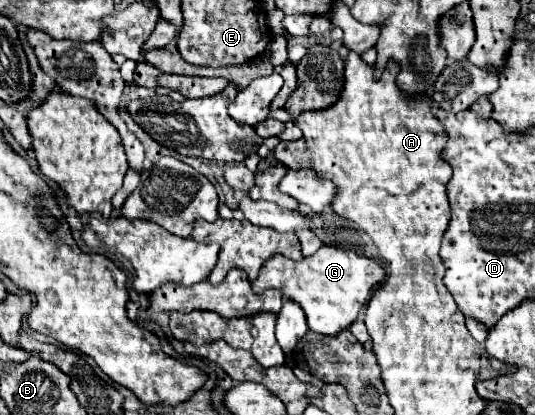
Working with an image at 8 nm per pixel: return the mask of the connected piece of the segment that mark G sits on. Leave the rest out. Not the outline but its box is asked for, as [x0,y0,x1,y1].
[251,247,385,335]

